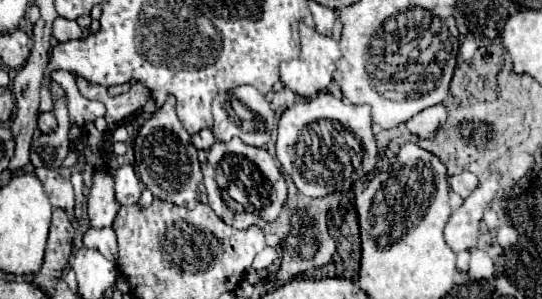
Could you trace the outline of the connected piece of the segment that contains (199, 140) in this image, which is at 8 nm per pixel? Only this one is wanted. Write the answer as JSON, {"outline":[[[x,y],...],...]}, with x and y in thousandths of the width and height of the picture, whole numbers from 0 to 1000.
{"outline":[[[373,431],[367,445],[354,455],[354,478],[363,502],[382,505],[399,472],[393,445],[386,431]]]}

